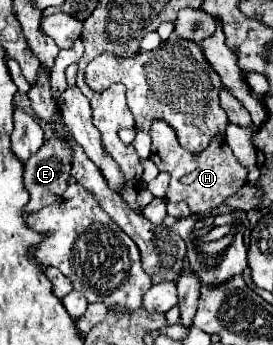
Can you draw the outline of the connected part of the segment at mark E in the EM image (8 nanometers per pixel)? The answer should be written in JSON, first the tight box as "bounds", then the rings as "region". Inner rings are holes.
{"bounds":[24,132,72,214],"region":[[[56,132],[34,156],[28,158],[28,162],[24,164],[24,188],[30,194],[28,206],[24,208],[26,214],[52,204],[64,194],[64,190],[68,188],[66,180],[70,178],[70,160],[72,160],[72,154],[68,152],[68,148],[64,148],[64,144],[60,144],[60,140],[56,140]]]}

